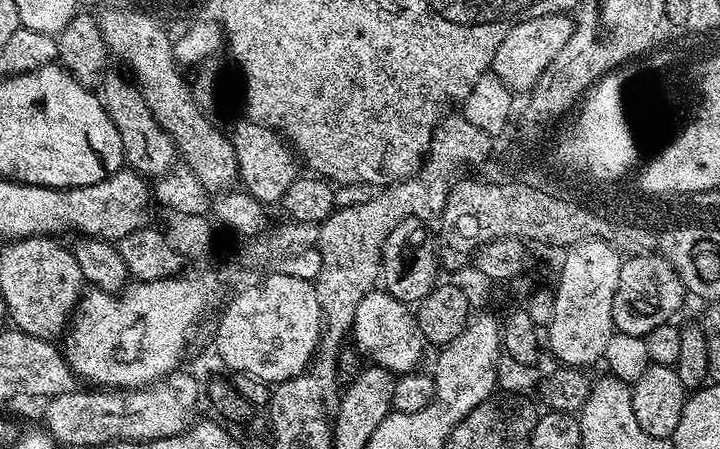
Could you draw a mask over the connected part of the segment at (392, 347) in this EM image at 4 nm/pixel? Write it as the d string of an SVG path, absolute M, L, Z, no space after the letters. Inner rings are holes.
M374 290L358 306L358 314L352 323L350 333L355 347L373 365L388 369L393 374L411 372L424 356L426 341L416 321L416 313L409 305L402 303L383 290Z

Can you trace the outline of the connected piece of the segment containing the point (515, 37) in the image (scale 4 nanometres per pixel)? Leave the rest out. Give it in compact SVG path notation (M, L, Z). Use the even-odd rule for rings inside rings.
M571 15L539 16L516 24L502 38L492 59L491 71L513 93L527 93L538 82L540 75L547 71L550 62L568 45L572 36L574 20Z

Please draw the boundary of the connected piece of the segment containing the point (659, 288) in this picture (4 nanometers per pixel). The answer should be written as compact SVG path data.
M663 254L648 255L629 255L620 265L620 282L614 308L617 333L647 337L650 330L669 323L673 319L672 315L684 304L686 289L675 266Z

